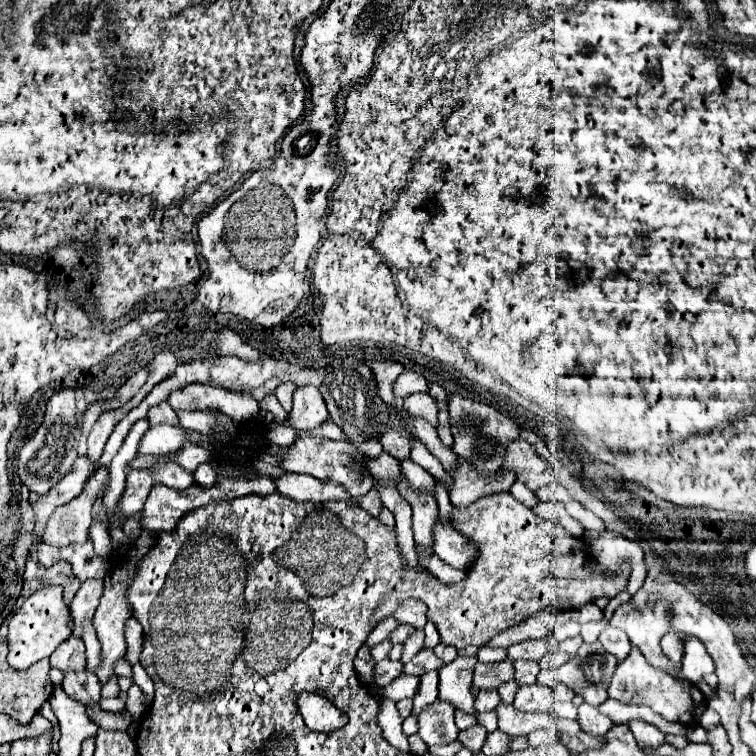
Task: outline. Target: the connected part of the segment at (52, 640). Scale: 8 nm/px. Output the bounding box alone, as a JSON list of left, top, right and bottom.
[7,586,73,668]

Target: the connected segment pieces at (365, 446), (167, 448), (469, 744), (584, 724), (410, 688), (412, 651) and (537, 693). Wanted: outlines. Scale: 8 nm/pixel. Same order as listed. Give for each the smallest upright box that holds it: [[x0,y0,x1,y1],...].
[[354,438,382,457],[139,424,197,456],[458,724,487,752],[579,704,613,736],[383,674,419,702],[401,630,423,662],[515,684,553,712]]

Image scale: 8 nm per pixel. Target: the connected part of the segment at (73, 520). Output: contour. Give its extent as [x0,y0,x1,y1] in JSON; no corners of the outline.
[43,468,109,546]

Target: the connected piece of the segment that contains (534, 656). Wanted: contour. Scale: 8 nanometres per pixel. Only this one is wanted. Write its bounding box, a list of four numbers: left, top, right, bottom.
[507,638,553,662]

